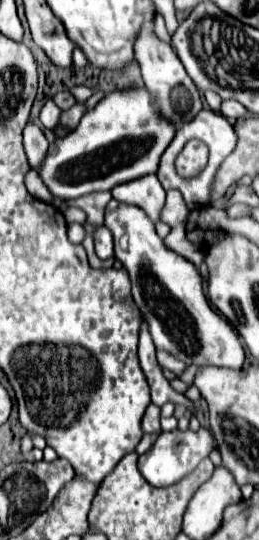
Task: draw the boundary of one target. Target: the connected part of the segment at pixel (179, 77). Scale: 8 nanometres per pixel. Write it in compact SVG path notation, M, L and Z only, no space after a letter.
M153 21L143 23L137 37L135 37L135 59L141 65L141 75L143 75L147 89L151 89L151 93L155 95L157 105L165 117L169 117L177 127L183 121L189 121L191 117L195 117L195 113L203 107L199 91L193 85L193 81L187 77L187 73L185 73L177 53L173 51L173 47L169 43L163 43L153 33Z

